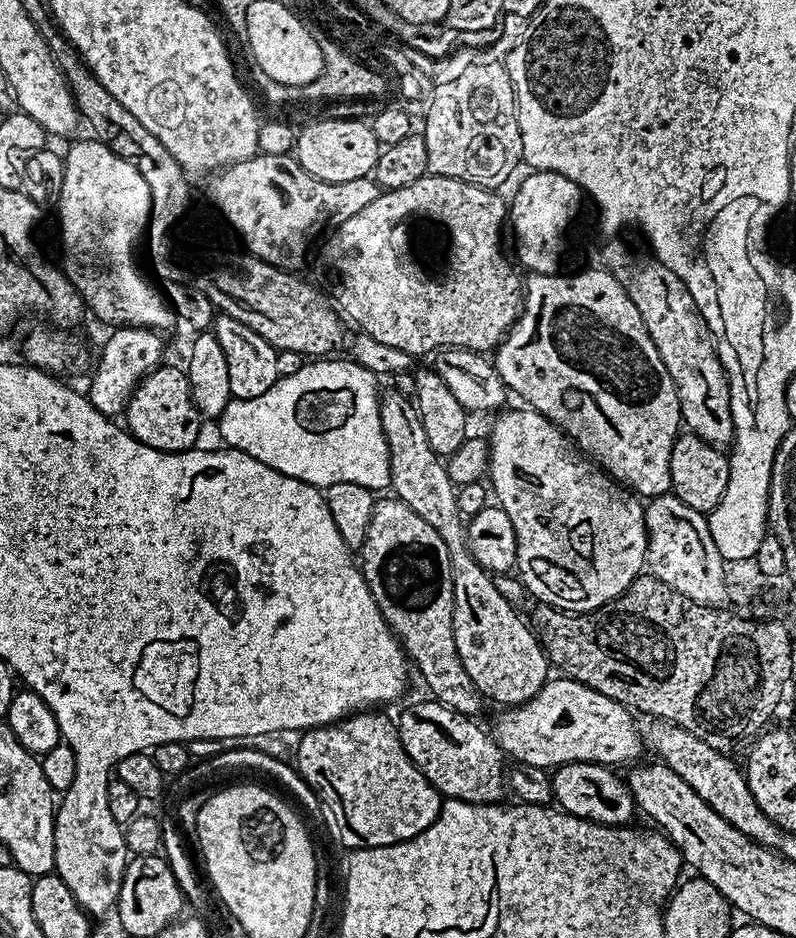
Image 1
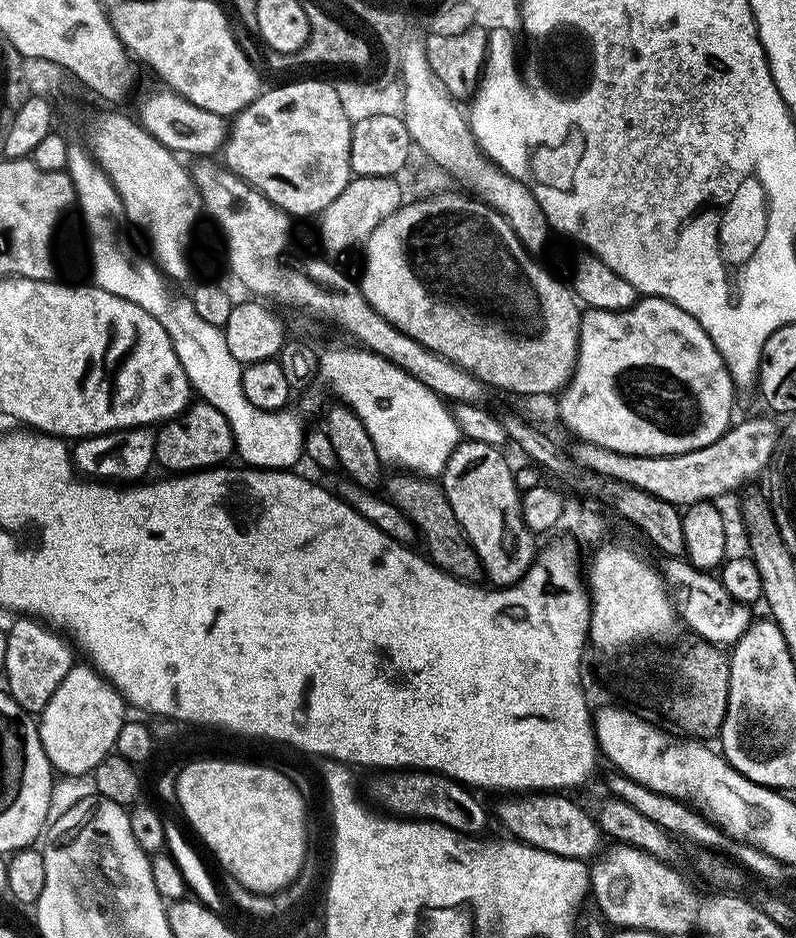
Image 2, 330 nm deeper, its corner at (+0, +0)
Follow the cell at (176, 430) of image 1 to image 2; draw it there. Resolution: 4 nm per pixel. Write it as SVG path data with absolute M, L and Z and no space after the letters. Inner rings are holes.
M203 402L193 403L184 412L159 425L156 432L156 464L169 468L172 474L203 472L206 468L218 468L229 463L236 451L236 438L230 422L222 418L214 406Z

